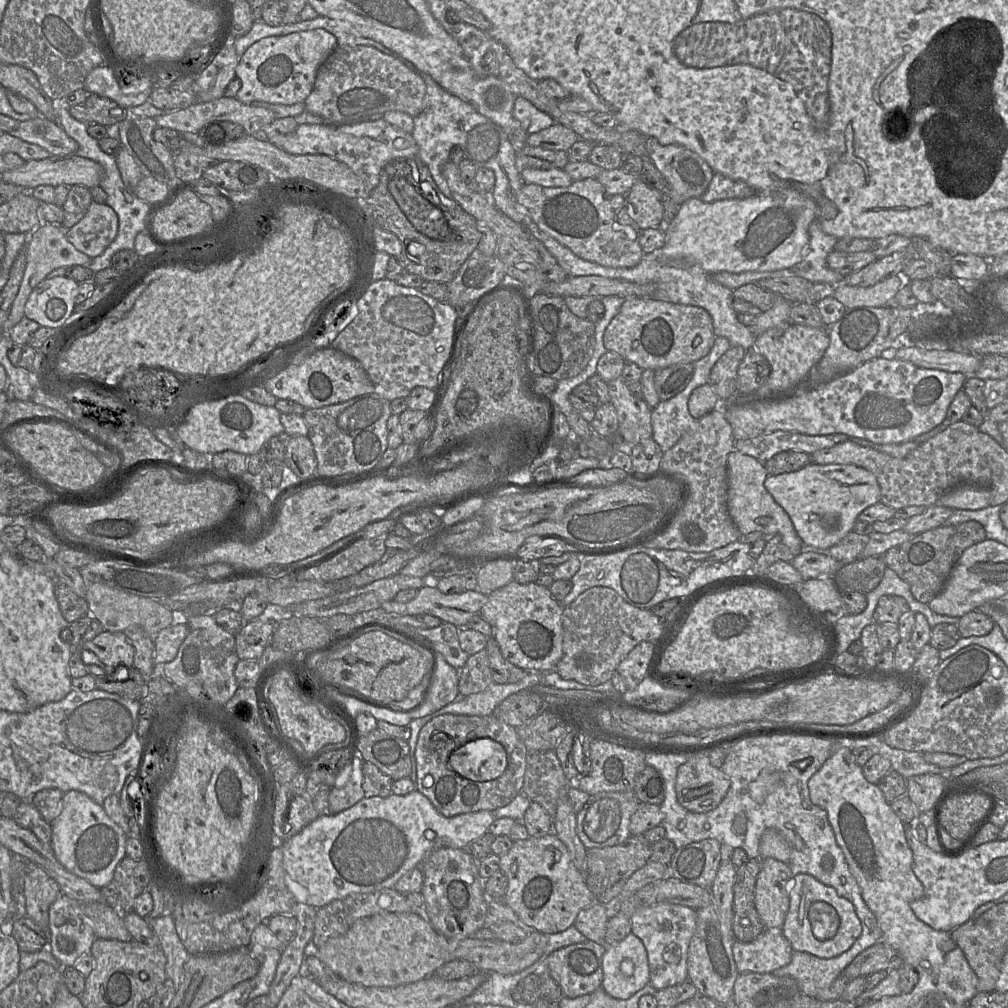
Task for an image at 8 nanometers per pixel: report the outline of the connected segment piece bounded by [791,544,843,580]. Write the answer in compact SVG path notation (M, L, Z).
M805 544L804 551L797 555L791 563L800 572L804 580L834 577L843 566L833 557L818 552L816 548L806 547Z

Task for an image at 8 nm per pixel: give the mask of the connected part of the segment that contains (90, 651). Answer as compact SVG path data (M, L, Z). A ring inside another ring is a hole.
M104 630L92 640L71 645L71 654L85 666L88 674L106 676L119 665L132 667L135 649L124 632Z

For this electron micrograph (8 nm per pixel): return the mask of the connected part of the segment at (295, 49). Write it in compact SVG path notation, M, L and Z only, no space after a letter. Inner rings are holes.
M321 28L258 40L240 57L236 67L236 76L241 80L236 98L244 104L304 102L313 89L318 69L337 46L336 37Z

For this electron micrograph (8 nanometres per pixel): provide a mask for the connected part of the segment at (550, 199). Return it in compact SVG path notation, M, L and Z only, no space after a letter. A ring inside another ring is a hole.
M595 178L574 181L568 187L524 184L518 203L540 230L586 261L611 268L632 268L644 256L640 246L642 230L632 218L624 195L610 196Z

